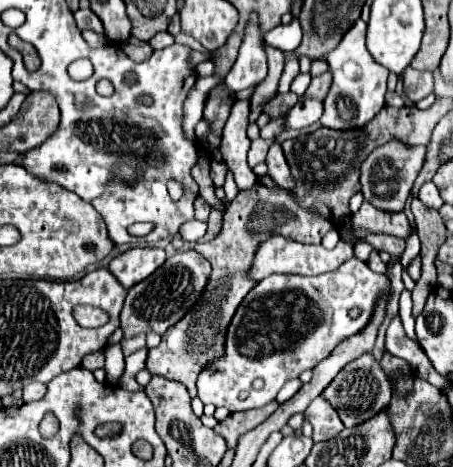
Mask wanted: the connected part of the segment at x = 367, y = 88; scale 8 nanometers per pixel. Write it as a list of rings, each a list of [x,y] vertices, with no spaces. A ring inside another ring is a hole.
[[[357,19],[353,27],[343,35],[339,45],[327,53],[329,71],[333,73],[331,89],[325,97],[325,109],[321,115],[321,125],[331,129],[353,129],[369,123],[385,105],[383,97],[387,91],[387,75],[389,71],[371,59],[371,53],[365,47],[365,21]]]

